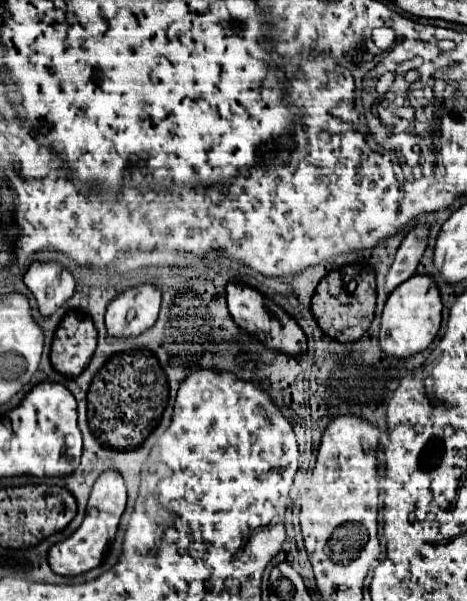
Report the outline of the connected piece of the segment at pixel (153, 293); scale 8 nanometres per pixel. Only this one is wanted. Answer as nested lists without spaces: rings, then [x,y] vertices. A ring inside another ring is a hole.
[[[139,284],[127,288],[109,302],[105,326],[113,336],[137,336],[155,324],[159,304],[161,304],[159,286]]]

